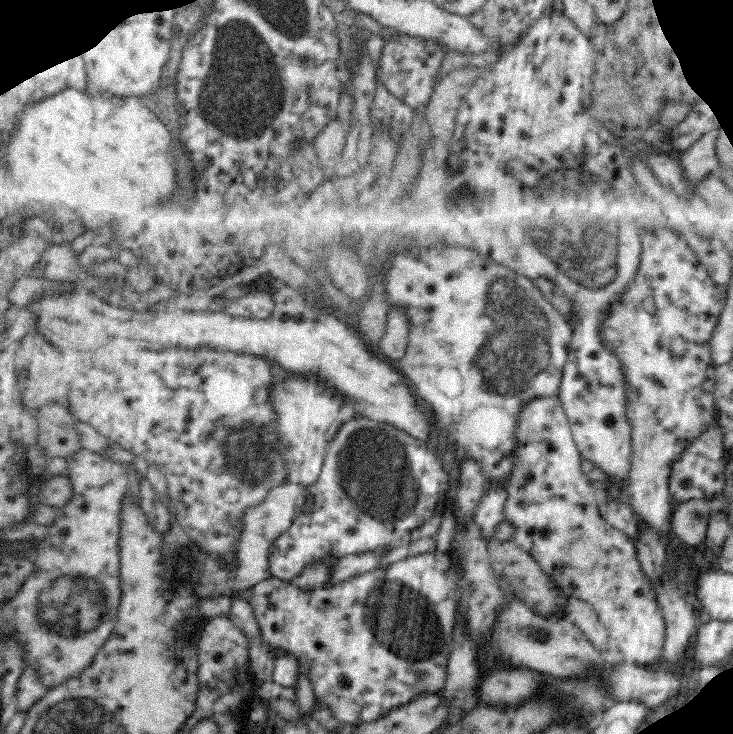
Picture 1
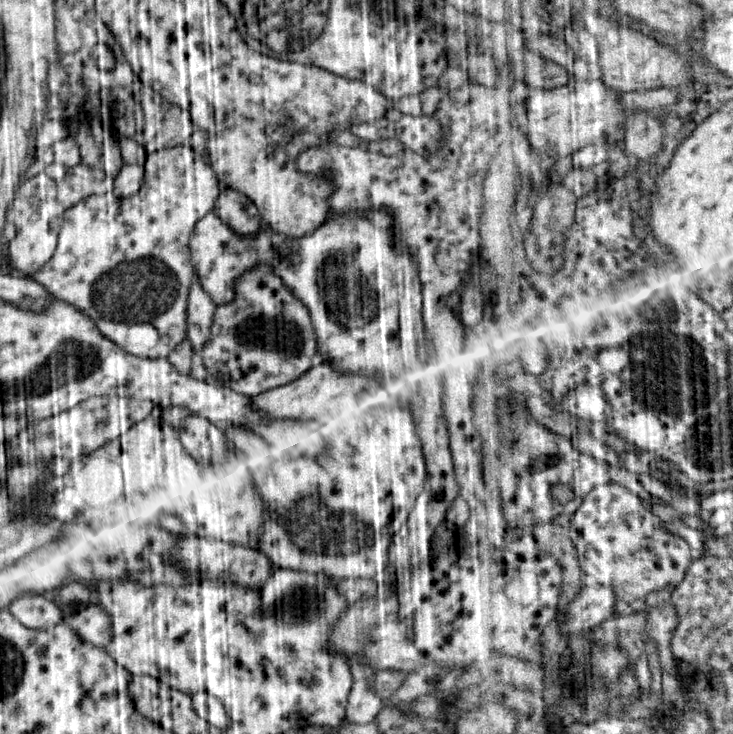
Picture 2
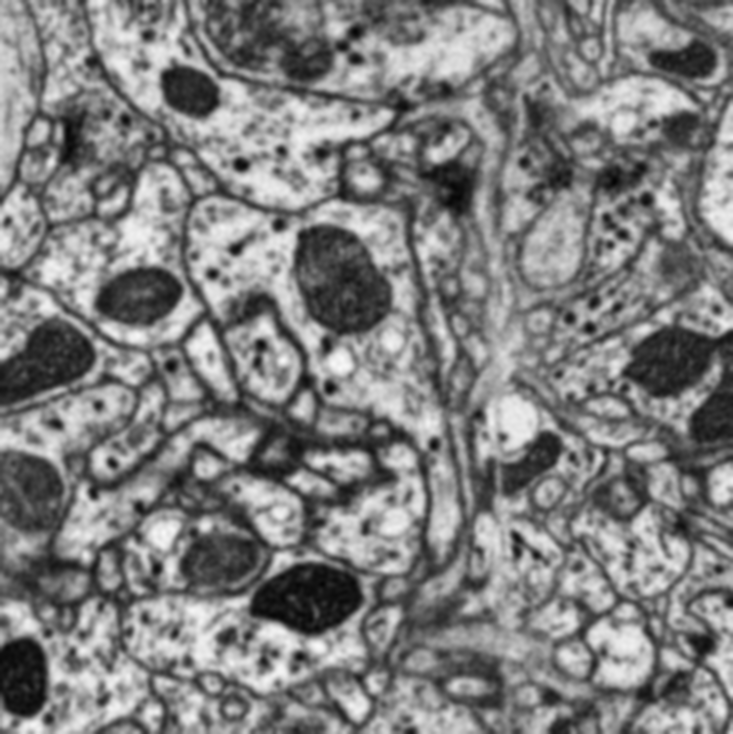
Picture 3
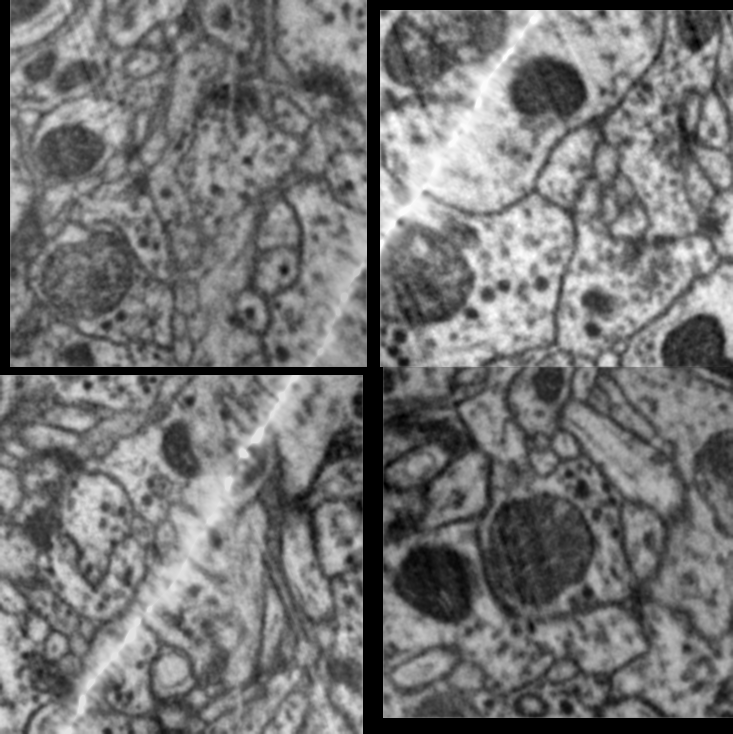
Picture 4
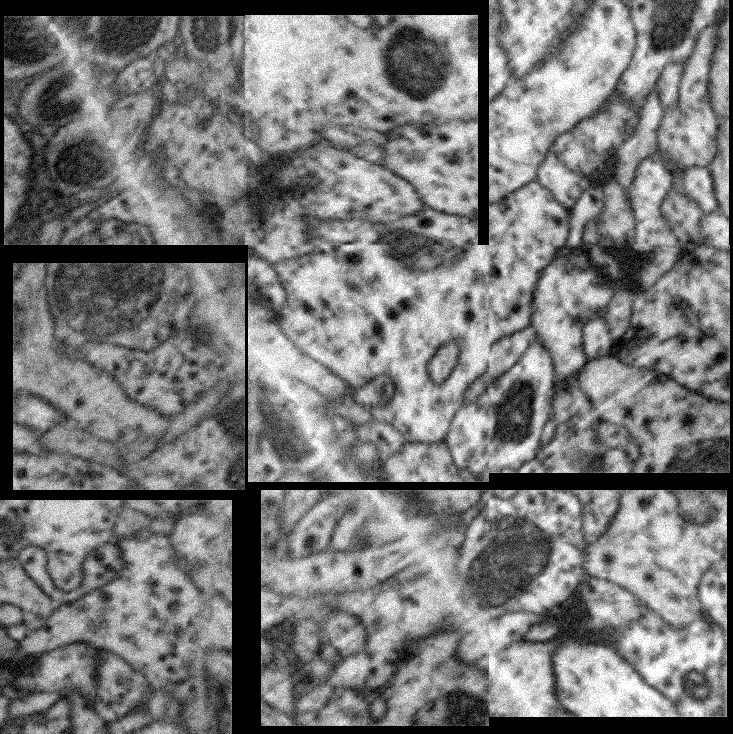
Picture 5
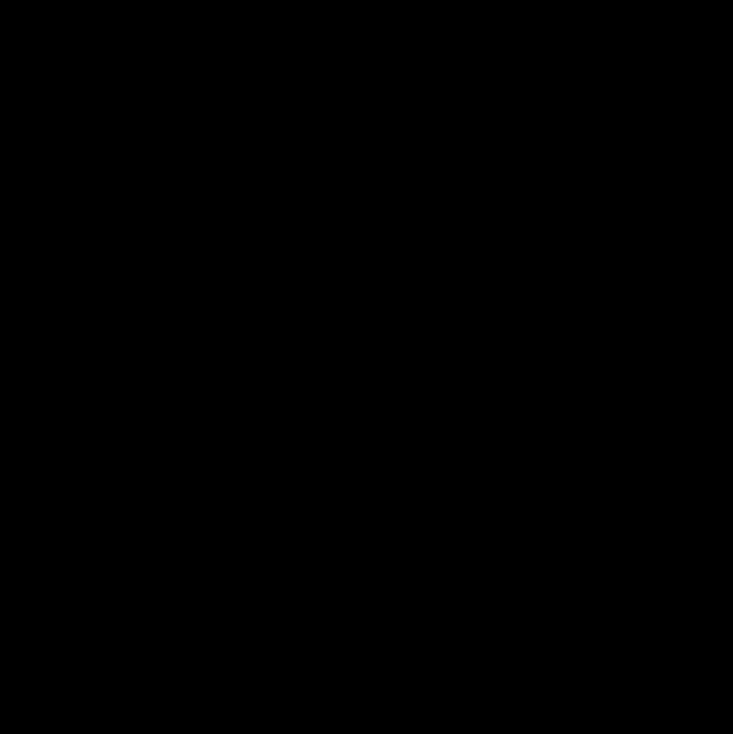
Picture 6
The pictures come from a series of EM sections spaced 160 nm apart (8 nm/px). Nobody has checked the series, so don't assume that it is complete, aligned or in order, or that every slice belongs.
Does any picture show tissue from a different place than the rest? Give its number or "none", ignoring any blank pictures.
none

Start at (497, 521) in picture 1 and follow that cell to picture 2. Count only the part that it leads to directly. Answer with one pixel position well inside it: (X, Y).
(202, 441)

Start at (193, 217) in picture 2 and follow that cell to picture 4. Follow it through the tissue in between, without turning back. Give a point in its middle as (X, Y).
(612, 293)

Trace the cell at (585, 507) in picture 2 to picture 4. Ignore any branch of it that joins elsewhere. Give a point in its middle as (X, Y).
(58, 569)

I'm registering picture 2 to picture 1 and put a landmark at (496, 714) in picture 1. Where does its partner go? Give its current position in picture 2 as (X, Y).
(1, 333)

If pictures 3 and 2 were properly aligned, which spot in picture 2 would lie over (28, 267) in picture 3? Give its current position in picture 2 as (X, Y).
(47, 256)

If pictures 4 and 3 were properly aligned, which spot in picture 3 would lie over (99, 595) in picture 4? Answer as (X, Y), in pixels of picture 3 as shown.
(631, 575)

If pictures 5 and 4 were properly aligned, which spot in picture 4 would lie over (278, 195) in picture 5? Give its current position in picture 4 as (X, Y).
(297, 186)

